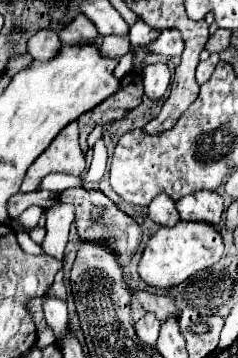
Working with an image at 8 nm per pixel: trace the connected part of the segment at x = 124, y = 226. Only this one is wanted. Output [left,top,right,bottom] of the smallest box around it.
[60,187,142,269]

